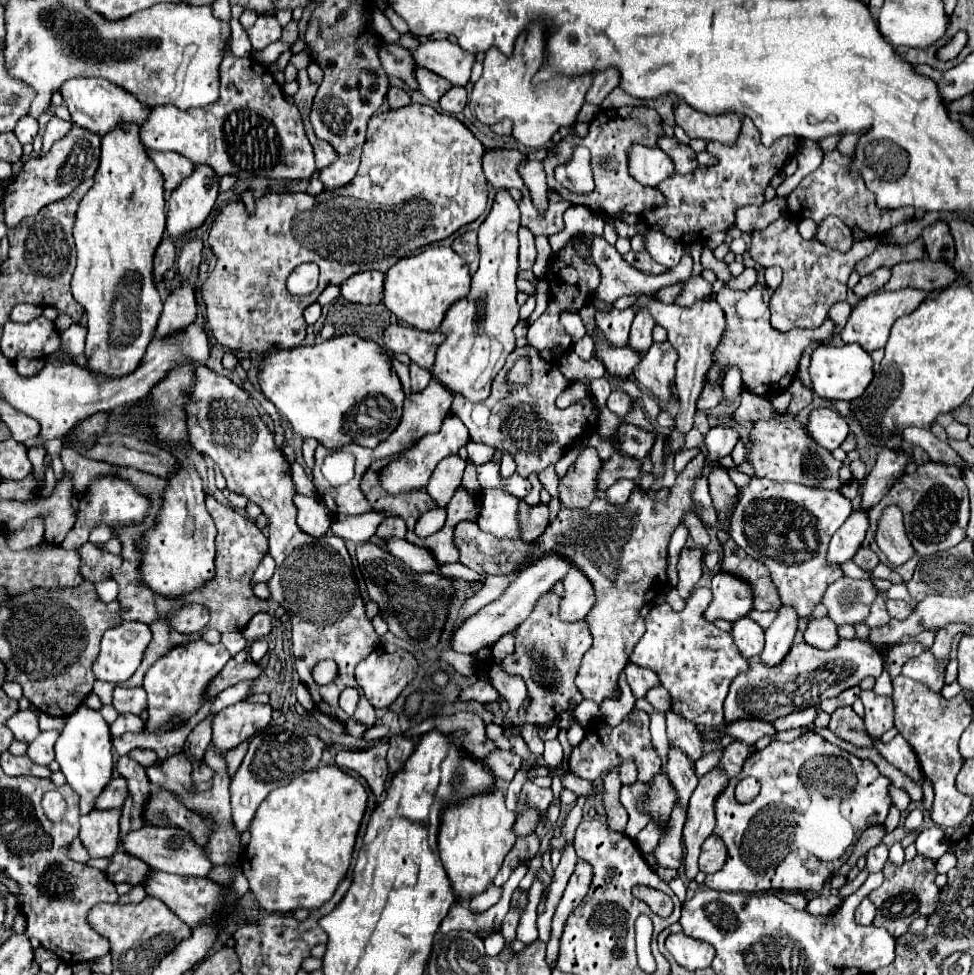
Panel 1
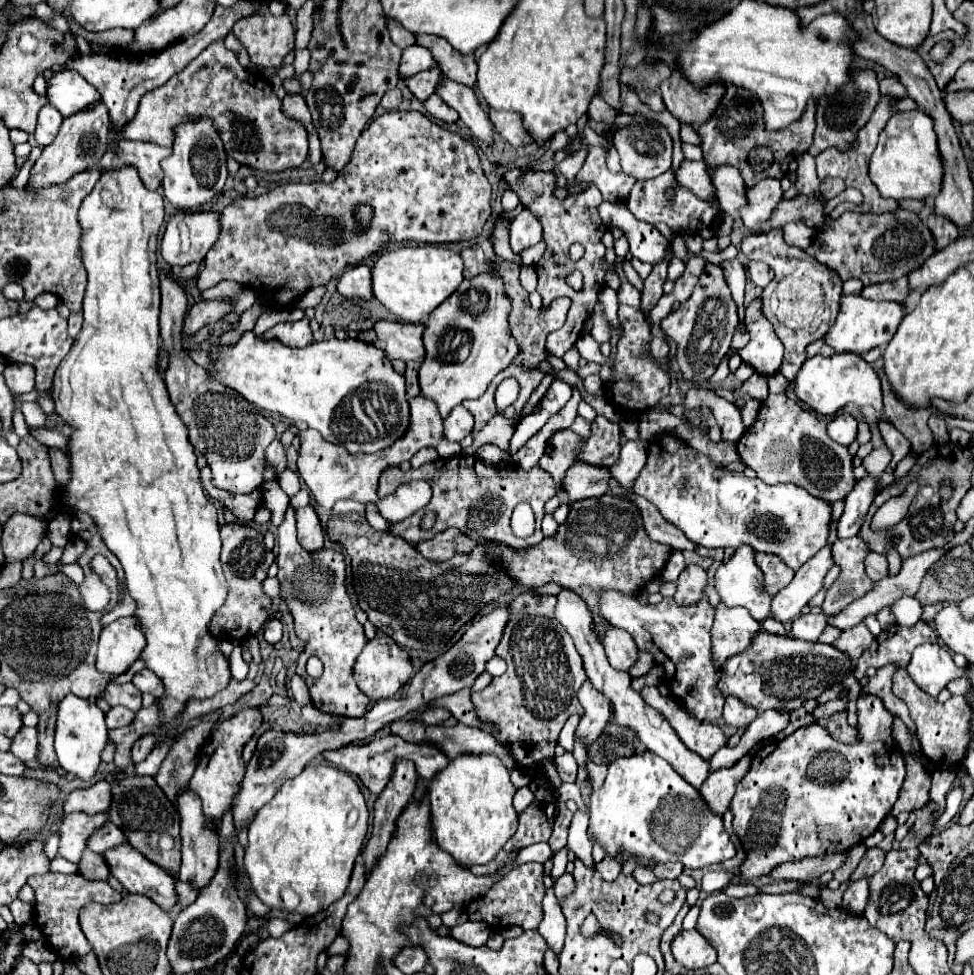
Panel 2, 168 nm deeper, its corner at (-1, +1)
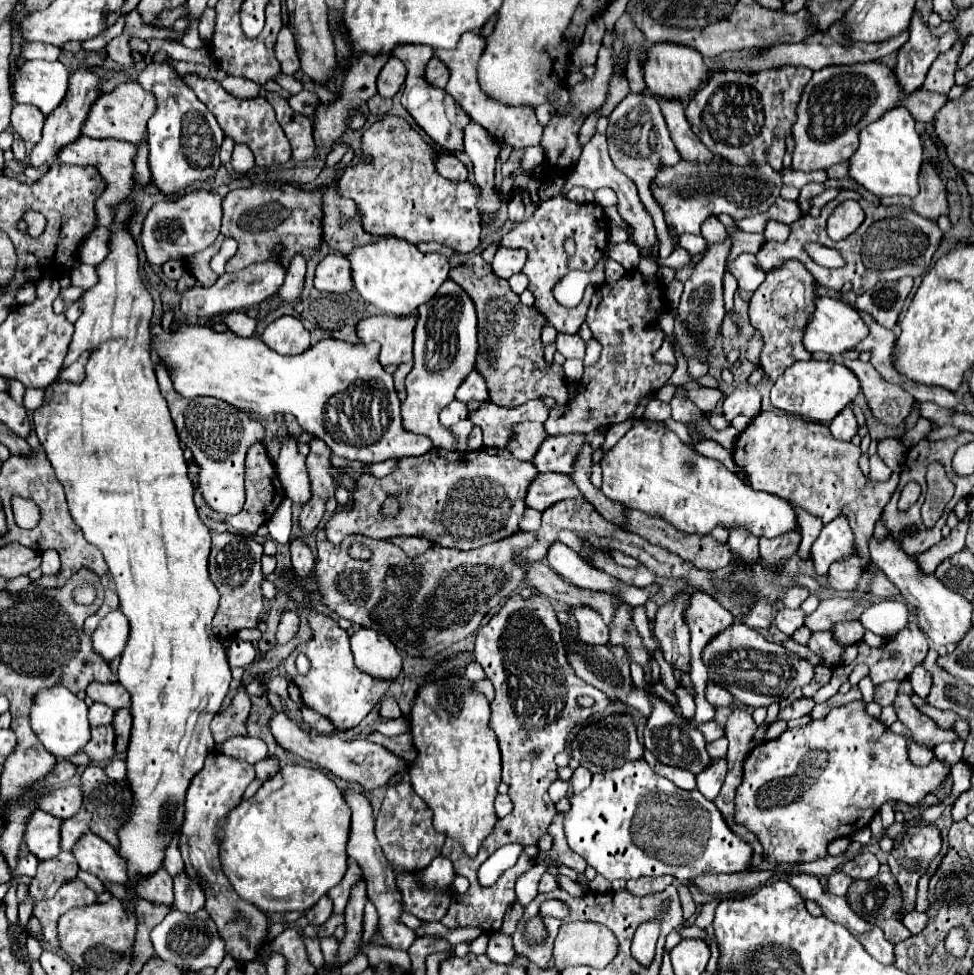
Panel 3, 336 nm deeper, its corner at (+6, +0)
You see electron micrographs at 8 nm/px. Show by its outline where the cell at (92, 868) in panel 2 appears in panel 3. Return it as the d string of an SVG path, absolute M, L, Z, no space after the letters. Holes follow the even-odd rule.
M59 852L55 858L39 862L37 874L29 884L29 898L25 898L19 904L21 924L25 926L29 922L35 902L51 898L57 892L59 884L65 884L67 880L77 878L77 872L79 872L79 868L77 868L71 852Z

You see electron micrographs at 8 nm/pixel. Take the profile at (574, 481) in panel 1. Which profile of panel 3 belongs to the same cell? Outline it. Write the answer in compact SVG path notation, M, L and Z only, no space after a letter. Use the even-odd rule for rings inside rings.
M521 422L513 428L513 438L507 442L507 450L517 460L531 460L535 456L535 448L543 442L547 434L543 432L543 424L539 422Z

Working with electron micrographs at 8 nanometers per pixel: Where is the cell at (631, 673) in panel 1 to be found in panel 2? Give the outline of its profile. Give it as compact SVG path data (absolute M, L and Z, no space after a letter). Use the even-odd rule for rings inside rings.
M608 627L604 639L602 639L606 657L610 661L610 665L616 671L624 671L628 673L632 669L632 665L638 661L638 647L636 643L630 639L630 633L616 629L616 627Z

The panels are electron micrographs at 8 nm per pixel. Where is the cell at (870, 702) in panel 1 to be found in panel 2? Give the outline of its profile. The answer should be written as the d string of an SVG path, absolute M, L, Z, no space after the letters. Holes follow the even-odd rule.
M860 695L856 702L860 743L844 745L830 737L820 725L808 725L792 733L790 737L768 743L752 757L750 771L736 785L736 795L730 803L734 815L734 833L738 835L746 859L738 867L738 877L758 879L772 873L782 863L800 861L806 857L822 857L836 849L836 831L876 831L878 825L892 811L898 791L904 781L904 759L898 745L892 739L894 715L884 707L884 701L876 695Z

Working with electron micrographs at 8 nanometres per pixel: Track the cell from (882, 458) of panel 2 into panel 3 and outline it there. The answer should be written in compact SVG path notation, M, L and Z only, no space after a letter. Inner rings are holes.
M885 438L879 442L877 446L877 454L881 456L881 460L893 470L893 472L901 472L903 464L905 464L905 454L907 454L907 448L901 446L897 440L893 438Z

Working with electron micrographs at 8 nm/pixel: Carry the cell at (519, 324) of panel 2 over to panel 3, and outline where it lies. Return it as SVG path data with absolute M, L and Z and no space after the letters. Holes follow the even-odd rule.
M473 254L465 264L453 268L449 278L469 294L477 310L479 348L475 370L487 382L489 402L511 408L539 396L549 396L560 406L567 404L563 368L555 362L547 364L543 358L541 328L545 324L545 318L539 316L539 312L523 306L519 296L509 288L509 282L497 278L491 272L491 266L481 258L481 254Z

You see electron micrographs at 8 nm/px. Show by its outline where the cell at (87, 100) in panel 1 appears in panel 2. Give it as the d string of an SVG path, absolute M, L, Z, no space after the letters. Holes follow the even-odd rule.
M62 69L48 83L48 101L64 115L76 115L102 101L100 93L78 71Z

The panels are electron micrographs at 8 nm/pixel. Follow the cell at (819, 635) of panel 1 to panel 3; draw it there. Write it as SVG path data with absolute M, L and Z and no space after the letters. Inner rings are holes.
M781 608L781 610L777 610L777 614L775 614L775 624L777 624L777 628L779 628L781 632L785 632L787 636L791 636L797 628L801 628L801 626L803 626L803 620L805 620L805 612L803 612L801 608L795 608L795 610L791 610L791 608Z

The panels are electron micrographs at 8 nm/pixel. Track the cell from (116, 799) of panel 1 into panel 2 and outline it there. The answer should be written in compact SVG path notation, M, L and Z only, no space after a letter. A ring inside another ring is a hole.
M98 781L96 785L88 787L88 789L72 791L64 801L64 811L66 813L84 811L88 815L104 813L104 811L108 811L110 801L112 801L112 785L106 781Z

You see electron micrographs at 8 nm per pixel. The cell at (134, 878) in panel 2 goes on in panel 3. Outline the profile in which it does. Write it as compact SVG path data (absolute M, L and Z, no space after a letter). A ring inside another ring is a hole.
M85 832L73 846L73 856L81 870L95 874L101 882L127 884L127 866L119 860L115 848L93 832Z

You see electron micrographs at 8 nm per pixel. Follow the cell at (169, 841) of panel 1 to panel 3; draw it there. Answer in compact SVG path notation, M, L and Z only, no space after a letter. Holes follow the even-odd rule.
M81 808L75 816L63 820L63 824L61 824L61 848L71 850L75 840L79 840L79 836L89 830L89 822L91 822L91 816L87 816L85 808Z

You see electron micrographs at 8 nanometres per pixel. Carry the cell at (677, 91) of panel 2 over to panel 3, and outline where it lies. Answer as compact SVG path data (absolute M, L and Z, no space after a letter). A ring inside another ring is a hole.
M657 42L645 50L645 62L643 62L643 74L647 88L657 96L667 98L689 98L691 92L703 84L703 76L707 76L707 66L699 52L693 48L685 48L683 44L673 42Z

